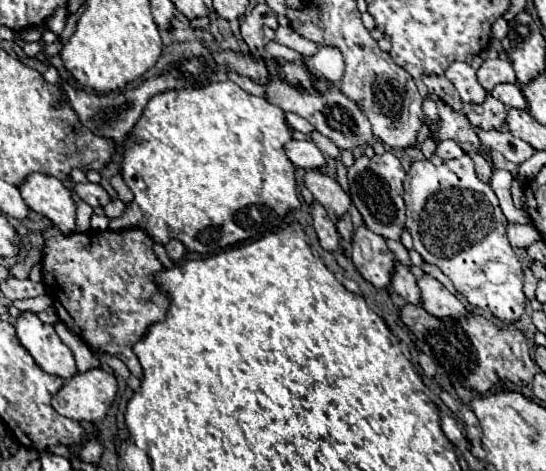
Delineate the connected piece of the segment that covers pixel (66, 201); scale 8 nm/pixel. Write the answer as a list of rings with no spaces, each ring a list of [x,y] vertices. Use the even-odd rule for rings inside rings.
[[[30,174],[18,190],[30,210],[50,218],[64,234],[74,232],[76,204],[58,178],[48,174]]]

